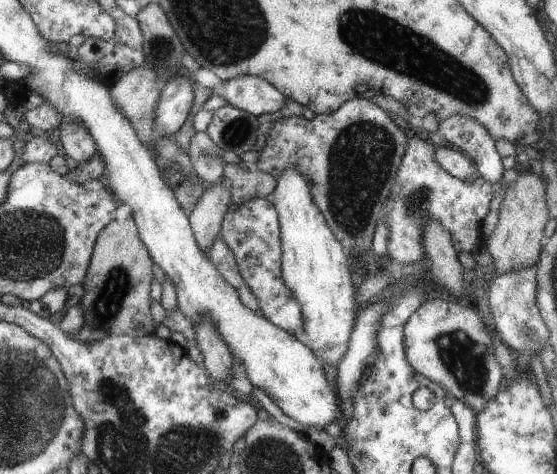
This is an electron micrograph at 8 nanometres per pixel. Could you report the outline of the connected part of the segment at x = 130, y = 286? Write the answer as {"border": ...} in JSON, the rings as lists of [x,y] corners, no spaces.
{"border":[[[130,214],[125,220],[113,220],[97,237],[91,262],[84,276],[83,296],[80,303],[85,320],[84,326],[103,330],[109,335],[131,335],[134,337],[162,333],[151,317],[153,263],[148,248],[143,244]]]}

